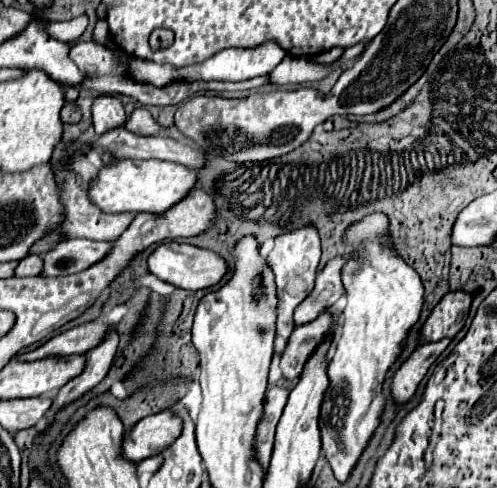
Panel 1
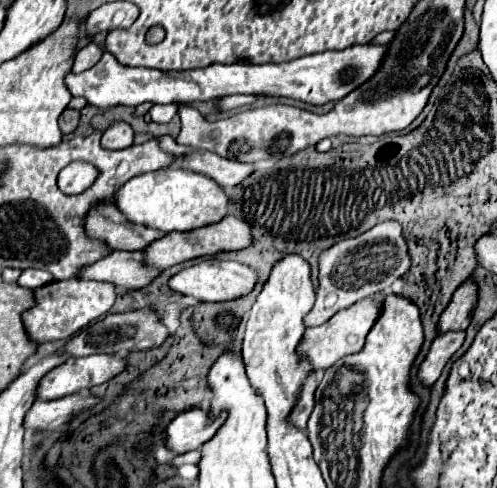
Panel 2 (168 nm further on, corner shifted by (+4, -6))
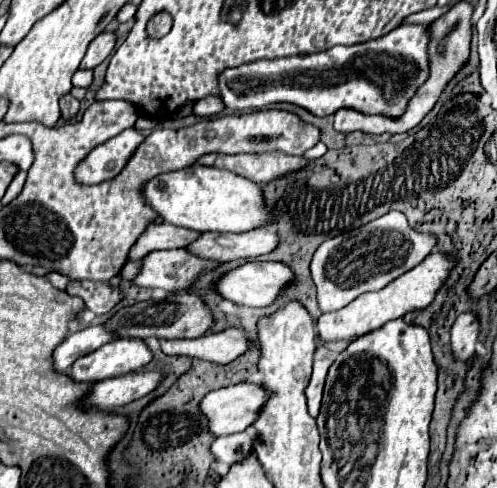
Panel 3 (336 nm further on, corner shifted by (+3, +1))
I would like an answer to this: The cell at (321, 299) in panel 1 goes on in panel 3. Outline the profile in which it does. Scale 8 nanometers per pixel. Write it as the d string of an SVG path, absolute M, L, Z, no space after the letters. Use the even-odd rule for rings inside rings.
M389 211L361 229L323 241L311 259L311 277L317 285L317 303L321 313L341 309L361 293L383 289L393 279L419 265L433 251L433 247L435 237L411 229L405 215L399 211Z

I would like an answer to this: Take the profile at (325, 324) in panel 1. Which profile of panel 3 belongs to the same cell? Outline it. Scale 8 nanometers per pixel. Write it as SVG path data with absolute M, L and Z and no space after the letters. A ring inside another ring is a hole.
M431 253L429 257L425 257L417 267L413 267L411 271L403 273L401 277L397 277L395 281L391 281L387 287L383 287L381 291L371 291L365 293L361 297L357 297L355 301L351 301L349 305L325 313L317 319L317 331L319 331L319 339L321 341L349 341L353 337L361 337L377 327L381 327L383 323L403 317L407 311L413 309L423 309L427 307L433 297L435 291L441 287L441 283L447 279L449 269L455 265L455 261L451 257L437 253Z

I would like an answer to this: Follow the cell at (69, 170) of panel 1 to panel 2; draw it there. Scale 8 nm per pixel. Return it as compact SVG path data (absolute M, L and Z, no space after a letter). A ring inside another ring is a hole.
M98 204L96 208L92 208L86 220L86 228L90 236L102 236L104 240L108 240L108 244L114 250L128 250L128 252L146 250L152 242L166 236L160 230L130 222L112 204Z

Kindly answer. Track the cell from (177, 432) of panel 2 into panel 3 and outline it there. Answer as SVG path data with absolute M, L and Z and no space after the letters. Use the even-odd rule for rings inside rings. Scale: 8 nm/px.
M237 383L207 393L201 399L199 413L207 419L213 437L245 431L265 403L267 393L253 383Z

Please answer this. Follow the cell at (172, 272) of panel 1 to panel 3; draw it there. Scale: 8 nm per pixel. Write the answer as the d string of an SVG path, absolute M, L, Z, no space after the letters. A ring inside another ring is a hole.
M247 261L223 273L215 283L213 291L235 305L265 307L271 305L279 289L293 279L287 265L275 261Z

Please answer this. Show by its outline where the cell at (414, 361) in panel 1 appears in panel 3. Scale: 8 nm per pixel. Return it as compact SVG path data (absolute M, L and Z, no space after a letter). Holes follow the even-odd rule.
M463 313L455 319L451 327L451 353L457 361L467 361L475 353L475 341L479 333L479 323L473 313Z

